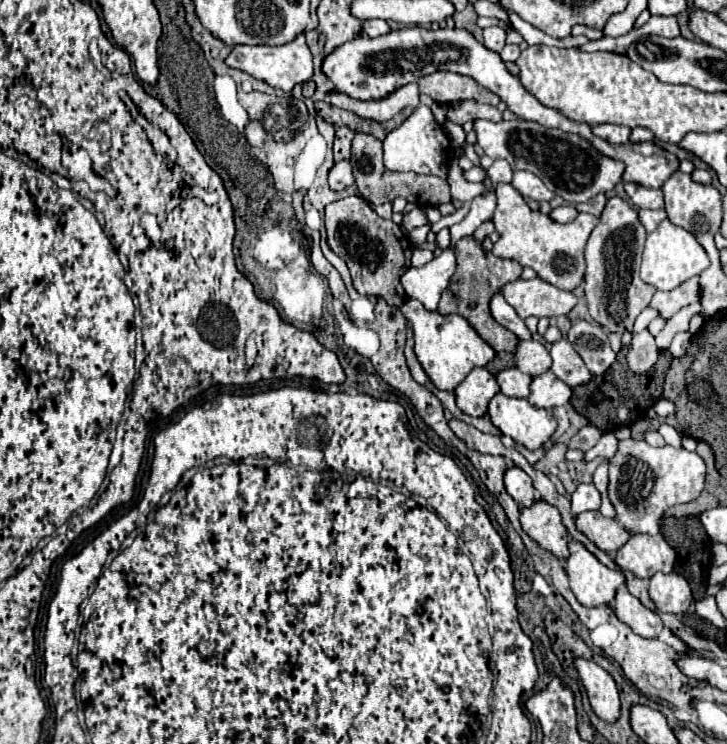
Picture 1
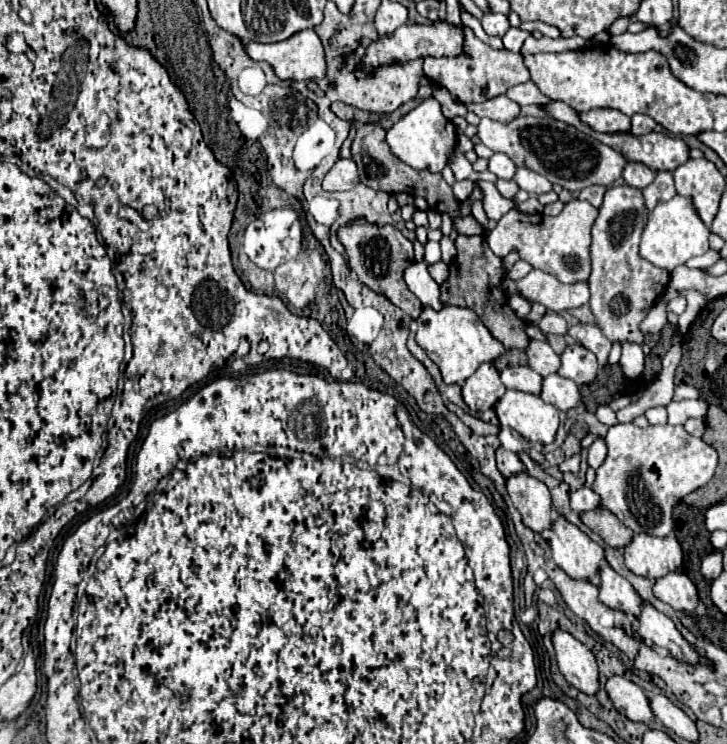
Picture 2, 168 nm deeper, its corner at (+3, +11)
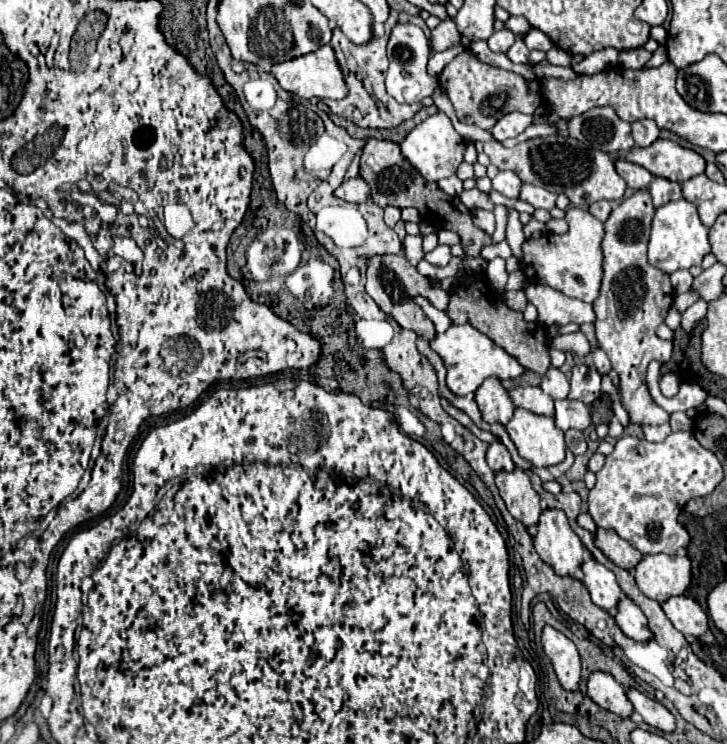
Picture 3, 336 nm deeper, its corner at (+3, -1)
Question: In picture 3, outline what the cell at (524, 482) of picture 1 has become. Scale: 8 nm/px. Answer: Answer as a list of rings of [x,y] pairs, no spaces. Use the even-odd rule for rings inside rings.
[[[496,438],[490,446],[488,446],[488,452],[486,452],[486,462],[488,466],[498,472],[498,470],[514,470],[514,462],[506,450],[506,446]]]

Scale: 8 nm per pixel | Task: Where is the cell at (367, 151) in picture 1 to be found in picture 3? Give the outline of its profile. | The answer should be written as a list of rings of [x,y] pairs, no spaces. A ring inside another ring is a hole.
[[[370,138],[366,148],[362,150],[362,162],[360,162],[360,176],[370,184],[372,188],[372,200],[386,208],[386,206],[396,206],[396,208],[416,208],[420,216],[436,226],[436,228],[450,228],[462,238],[462,246],[468,256],[480,256],[480,248],[490,244],[490,236],[476,228],[472,222],[472,214],[468,208],[462,204],[458,208],[450,210],[450,204],[446,204],[446,210],[442,208],[442,190],[436,182],[426,182],[422,174],[402,156],[400,146],[396,142],[388,140],[376,140]]]

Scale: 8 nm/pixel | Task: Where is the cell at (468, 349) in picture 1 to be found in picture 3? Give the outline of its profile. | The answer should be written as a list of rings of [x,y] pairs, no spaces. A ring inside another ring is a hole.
[[[452,324],[444,334],[438,334],[430,342],[430,346],[442,356],[442,360],[444,360],[444,364],[448,368],[448,376],[446,376],[448,388],[456,396],[474,394],[478,390],[478,386],[486,378],[506,380],[506,378],[518,378],[518,376],[522,376],[526,372],[524,366],[514,356],[510,356],[504,348],[496,346],[488,336],[484,336],[482,332],[478,332],[470,324],[462,324],[462,326]]]

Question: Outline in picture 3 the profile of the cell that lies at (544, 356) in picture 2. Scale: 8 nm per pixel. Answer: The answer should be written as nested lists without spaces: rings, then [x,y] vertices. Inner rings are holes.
[[[550,368],[542,376],[542,386],[540,388],[544,390],[544,394],[552,396],[554,400],[564,400],[564,398],[568,398],[570,382],[568,382],[568,378],[558,368]]]

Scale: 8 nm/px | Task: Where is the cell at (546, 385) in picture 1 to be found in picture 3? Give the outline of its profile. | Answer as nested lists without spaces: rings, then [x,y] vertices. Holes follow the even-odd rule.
[[[556,400],[556,426],[560,430],[586,430],[590,426],[590,410],[578,400]]]

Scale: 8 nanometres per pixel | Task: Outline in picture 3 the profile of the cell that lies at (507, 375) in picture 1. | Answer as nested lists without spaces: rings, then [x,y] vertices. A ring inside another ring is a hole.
[[[518,386],[510,392],[518,408],[526,408],[538,416],[554,416],[554,400],[536,386]]]

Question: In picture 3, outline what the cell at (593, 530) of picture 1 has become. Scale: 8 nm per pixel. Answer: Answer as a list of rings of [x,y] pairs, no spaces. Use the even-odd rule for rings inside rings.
[[[598,528],[596,546],[604,552],[606,558],[610,558],[616,566],[626,570],[632,570],[642,560],[642,554],[634,546],[630,546],[626,540],[622,540],[614,530]]]

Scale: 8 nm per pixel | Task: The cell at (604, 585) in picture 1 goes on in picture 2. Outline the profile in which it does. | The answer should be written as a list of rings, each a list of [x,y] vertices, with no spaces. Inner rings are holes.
[[[556,516],[548,544],[552,548],[554,562],[572,580],[592,580],[600,574],[604,548],[592,542],[578,526],[570,524],[564,516]]]

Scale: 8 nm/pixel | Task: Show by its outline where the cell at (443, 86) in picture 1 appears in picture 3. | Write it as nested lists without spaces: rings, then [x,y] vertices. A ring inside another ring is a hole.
[[[464,50],[458,54],[440,74],[440,86],[448,94],[456,116],[464,124],[476,124],[482,130],[494,128],[494,124],[510,114],[510,112],[522,112],[522,114],[534,114],[540,106],[544,106],[544,98],[540,94],[540,82],[532,80],[528,82],[524,76],[494,68],[490,64],[480,62],[470,50]]]

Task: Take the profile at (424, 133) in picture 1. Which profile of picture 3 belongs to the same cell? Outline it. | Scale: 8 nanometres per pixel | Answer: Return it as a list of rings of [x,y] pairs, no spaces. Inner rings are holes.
[[[436,112],[434,116],[426,118],[424,122],[420,122],[408,136],[406,140],[400,144],[402,154],[418,168],[418,172],[422,172],[422,176],[430,182],[438,182],[442,178],[448,178],[452,174],[456,174],[458,166],[464,160],[464,150],[466,150],[466,140],[454,130],[450,118],[444,112]]]

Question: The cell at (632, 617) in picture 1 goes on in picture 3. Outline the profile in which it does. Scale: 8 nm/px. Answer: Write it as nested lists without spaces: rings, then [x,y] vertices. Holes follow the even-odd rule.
[[[588,558],[582,562],[580,570],[584,572],[584,586],[588,588],[592,602],[600,608],[604,608],[606,612],[614,612],[614,604],[618,604],[622,590],[616,582],[616,576],[602,566],[600,562],[596,562],[594,558]]]

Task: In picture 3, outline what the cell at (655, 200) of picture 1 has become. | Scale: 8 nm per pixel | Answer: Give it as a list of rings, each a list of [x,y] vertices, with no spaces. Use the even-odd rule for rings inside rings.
[[[614,158],[614,168],[616,172],[626,180],[626,184],[632,188],[632,190],[642,190],[642,188],[648,188],[648,184],[652,182],[652,174],[638,166],[638,164],[632,164],[628,160],[622,160],[622,158]]]

